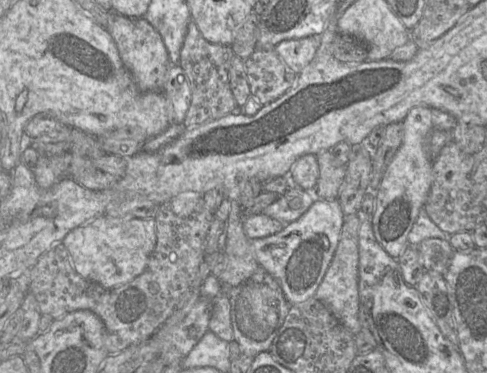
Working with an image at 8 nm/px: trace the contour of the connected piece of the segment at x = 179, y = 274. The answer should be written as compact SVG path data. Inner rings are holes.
M182 192L162 203L154 218L156 245L145 269L132 281L114 288L104 288L82 278L75 271L66 247L62 243L56 243L44 252L31 268L29 292L34 295L41 315L48 315L53 320L76 310L90 310L95 313L104 325L104 345L107 352L110 355L119 353L133 344L150 338L171 315L181 296L196 277L198 267L205 255L204 239L213 217L214 213L207 207L203 194L198 192Z

